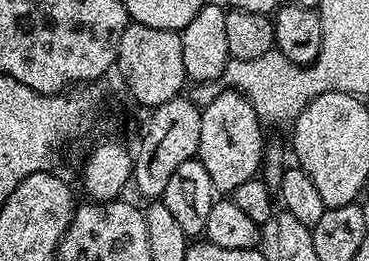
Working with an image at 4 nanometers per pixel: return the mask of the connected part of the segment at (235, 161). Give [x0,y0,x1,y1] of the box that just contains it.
[196,88,264,192]

